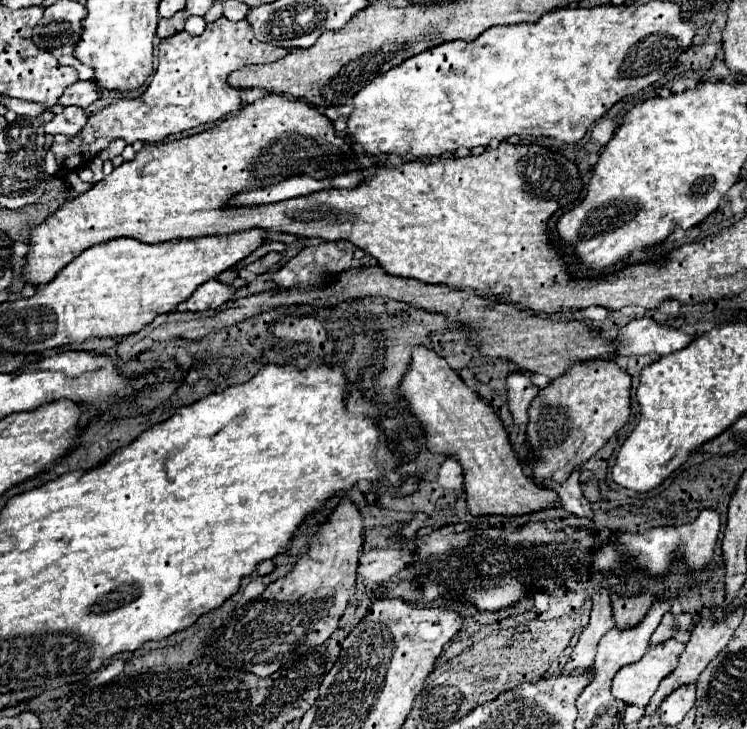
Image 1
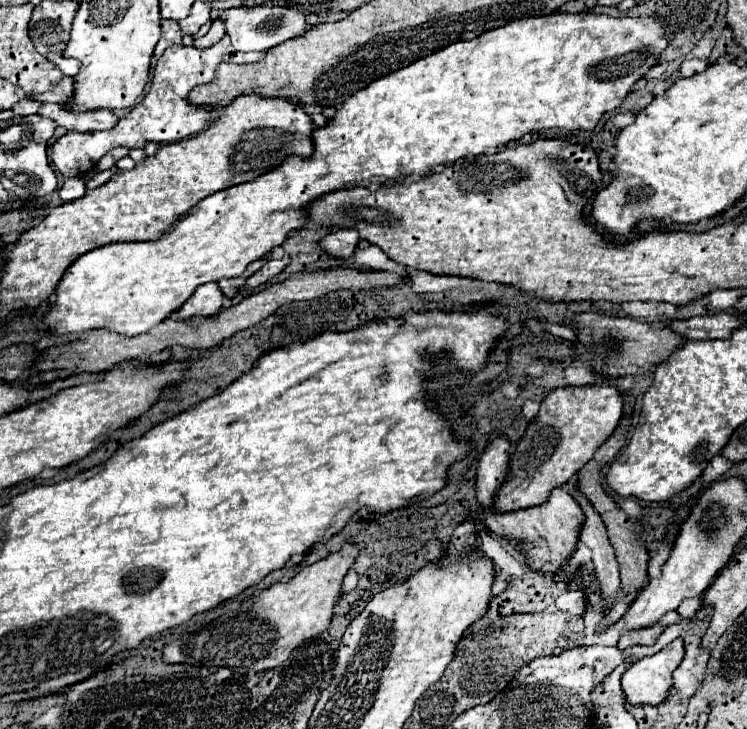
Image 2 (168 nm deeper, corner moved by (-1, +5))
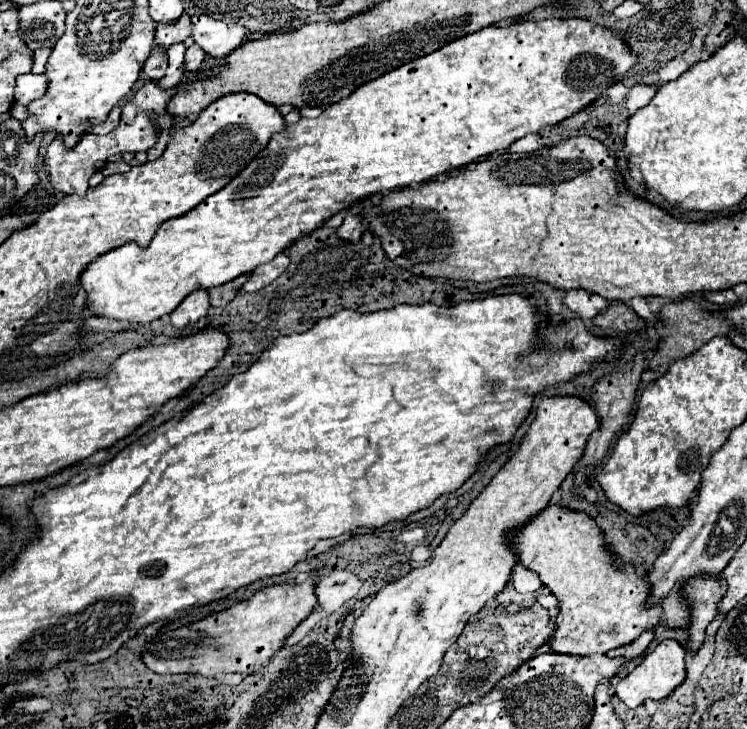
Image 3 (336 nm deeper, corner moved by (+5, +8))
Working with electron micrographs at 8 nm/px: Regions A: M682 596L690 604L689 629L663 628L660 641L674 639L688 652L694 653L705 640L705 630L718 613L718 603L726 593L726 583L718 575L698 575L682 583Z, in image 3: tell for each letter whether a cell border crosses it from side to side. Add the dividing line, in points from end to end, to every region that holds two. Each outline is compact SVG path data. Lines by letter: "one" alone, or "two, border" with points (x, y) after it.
A: one

